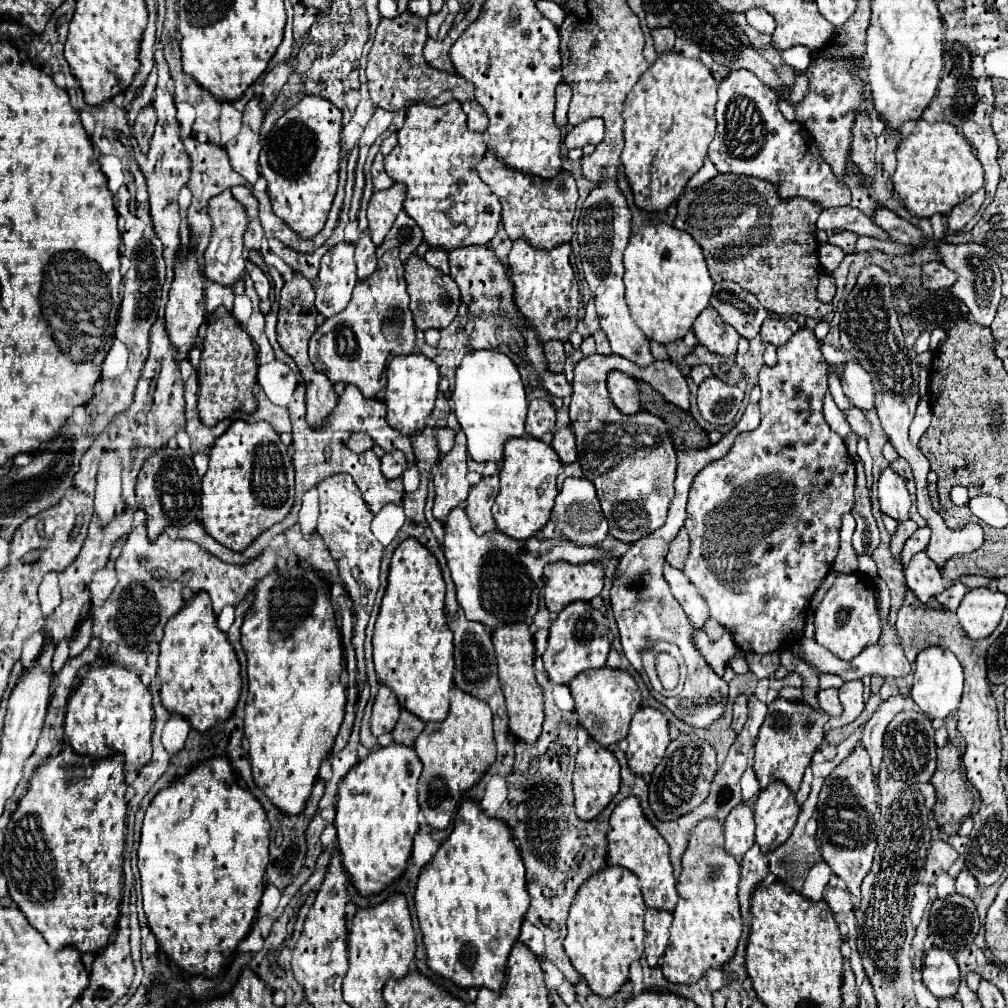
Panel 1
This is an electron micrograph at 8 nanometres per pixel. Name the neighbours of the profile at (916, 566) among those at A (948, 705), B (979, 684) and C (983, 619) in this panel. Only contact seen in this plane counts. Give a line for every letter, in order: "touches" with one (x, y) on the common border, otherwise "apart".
A: apart
B: touches (918, 597)
C: apart

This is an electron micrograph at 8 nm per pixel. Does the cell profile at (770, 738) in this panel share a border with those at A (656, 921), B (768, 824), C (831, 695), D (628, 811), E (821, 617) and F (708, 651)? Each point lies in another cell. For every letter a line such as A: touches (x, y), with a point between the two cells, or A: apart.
A: apart
B: touches (782, 782)
C: touches (825, 712)
D: apart
E: apart
F: apart

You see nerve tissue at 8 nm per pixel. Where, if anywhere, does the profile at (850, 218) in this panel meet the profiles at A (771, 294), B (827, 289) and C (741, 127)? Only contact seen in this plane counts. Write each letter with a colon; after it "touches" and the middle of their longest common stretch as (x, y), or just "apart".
A: touches (818, 218)
B: apart
C: touches (837, 206)

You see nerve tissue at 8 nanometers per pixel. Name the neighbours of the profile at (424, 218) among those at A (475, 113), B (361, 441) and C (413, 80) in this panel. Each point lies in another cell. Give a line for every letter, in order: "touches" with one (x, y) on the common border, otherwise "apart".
A: touches (470, 128)
B: apart
C: touches (434, 105)

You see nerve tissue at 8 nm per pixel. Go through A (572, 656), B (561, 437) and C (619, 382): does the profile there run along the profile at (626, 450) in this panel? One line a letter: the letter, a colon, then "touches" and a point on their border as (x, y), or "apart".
A: apart
B: touches (575, 441)
C: touches (618, 408)

